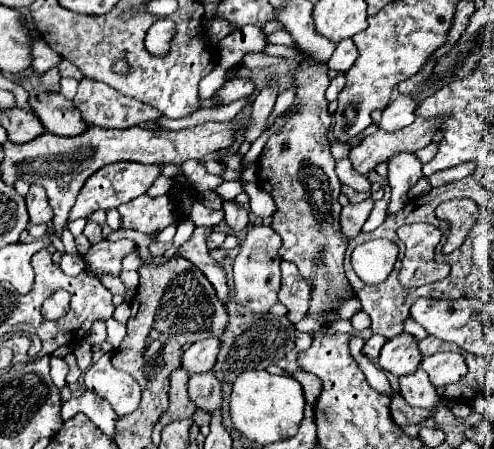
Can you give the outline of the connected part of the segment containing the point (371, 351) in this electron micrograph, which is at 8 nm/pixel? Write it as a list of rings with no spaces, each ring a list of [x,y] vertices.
[[[373,334],[373,336],[365,342],[363,352],[367,354],[367,358],[369,358],[369,360],[373,360],[373,358],[377,358],[377,356],[379,356],[379,350],[383,348],[383,344],[385,344],[385,342],[387,342],[387,338],[385,338],[385,336]]]

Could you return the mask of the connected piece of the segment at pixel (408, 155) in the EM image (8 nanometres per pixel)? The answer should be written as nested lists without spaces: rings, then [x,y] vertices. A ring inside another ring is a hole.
[[[397,152],[397,156],[389,158],[389,186],[393,190],[391,194],[391,204],[395,206],[395,212],[401,210],[407,202],[407,192],[409,188],[423,176],[421,174],[421,160],[413,152]]]

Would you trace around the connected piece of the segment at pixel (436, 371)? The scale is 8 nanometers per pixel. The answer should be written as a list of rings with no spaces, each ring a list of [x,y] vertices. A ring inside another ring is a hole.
[[[437,352],[433,356],[425,356],[421,368],[429,374],[433,386],[447,386],[451,382],[459,382],[467,374],[467,364],[463,356],[455,352]]]

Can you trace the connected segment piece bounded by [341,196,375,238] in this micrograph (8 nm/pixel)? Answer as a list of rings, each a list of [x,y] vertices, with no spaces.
[[[369,196],[367,200],[363,200],[361,204],[347,204],[343,210],[341,210],[341,228],[343,228],[343,234],[345,236],[351,236],[355,238],[359,232],[361,232],[361,226],[363,222],[369,218],[371,210],[373,210],[373,198]]]

